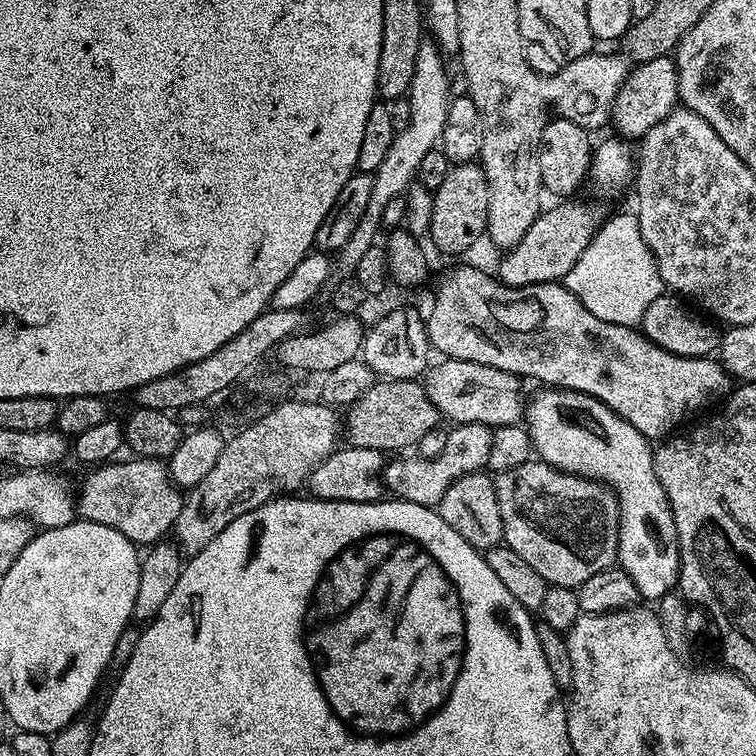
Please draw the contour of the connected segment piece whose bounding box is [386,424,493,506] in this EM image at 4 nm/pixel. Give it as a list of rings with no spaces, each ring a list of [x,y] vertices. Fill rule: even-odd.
[[[457,424],[449,431],[446,447],[438,458],[422,458],[419,454],[408,454],[405,460],[389,459],[386,464],[386,488],[393,497],[436,506],[456,479],[472,472],[483,473],[488,468],[490,442],[493,429],[485,424]]]

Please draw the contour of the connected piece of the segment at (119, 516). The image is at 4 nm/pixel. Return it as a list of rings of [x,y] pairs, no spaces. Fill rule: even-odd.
[[[143,458],[131,459],[125,464],[109,462],[103,466],[93,467],[89,471],[92,473],[84,480],[84,489],[78,492],[75,497],[76,510],[85,520],[93,520],[96,524],[105,524],[118,530],[118,534],[126,534],[126,538],[130,538],[133,544],[137,546],[151,546],[163,541],[167,537],[164,535],[167,532],[169,535],[175,529],[176,519],[184,505],[184,496],[181,489],[172,483],[165,461]]]

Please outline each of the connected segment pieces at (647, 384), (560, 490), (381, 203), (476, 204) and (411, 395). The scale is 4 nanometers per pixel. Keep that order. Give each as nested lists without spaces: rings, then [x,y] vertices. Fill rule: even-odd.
[[[456,268],[441,282],[440,289],[436,292],[436,301],[432,304],[432,313],[427,313],[426,323],[431,347],[437,353],[440,351],[439,355],[441,357],[449,360],[478,362],[486,366],[494,366],[498,370],[506,370],[510,374],[521,378],[529,376],[532,380],[541,380],[541,385],[544,386],[562,388],[569,392],[585,392],[586,395],[592,396],[595,400],[600,400],[610,411],[617,412],[622,419],[630,422],[630,426],[634,426],[641,434],[649,438],[655,438],[655,436],[664,438],[669,434],[675,433],[681,427],[679,424],[691,412],[696,412],[699,408],[706,407],[711,400],[718,399],[717,401],[719,401],[721,398],[727,397],[734,388],[733,377],[728,375],[728,371],[724,369],[724,365],[720,363],[719,359],[707,356],[682,357],[678,354],[667,352],[662,346],[656,345],[654,341],[651,341],[650,338],[635,327],[627,328],[626,326],[618,326],[614,322],[602,322],[602,318],[594,318],[594,314],[590,314],[590,310],[586,310],[586,306],[582,306],[582,302],[577,296],[560,282],[510,288],[503,284],[495,275],[487,276],[480,268]]]
[[[533,458],[514,470],[495,473],[498,511],[502,518],[503,543],[519,554],[529,566],[534,566],[547,584],[554,588],[579,589],[586,578],[617,563],[620,503],[615,492],[598,480],[575,476]]]
[[[425,38],[420,41],[418,59],[414,61],[414,79],[410,82],[410,90],[406,97],[410,106],[410,122],[406,130],[397,132],[394,142],[390,142],[390,150],[382,161],[382,166],[378,166],[372,176],[370,203],[366,206],[366,211],[350,240],[337,253],[336,270],[341,277],[348,278],[355,273],[363,255],[370,250],[370,246],[377,243],[376,236],[382,230],[381,218],[386,205],[394,202],[394,198],[405,195],[416,180],[418,166],[422,166],[422,158],[426,158],[426,154],[430,154],[430,150],[440,143],[440,135],[446,126],[450,99],[450,68],[444,65],[444,61],[446,56],[435,40]]]
[[[479,163],[453,164],[446,174],[442,186],[433,192],[434,214],[430,216],[428,236],[440,252],[456,256],[459,252],[468,252],[488,231],[488,211],[490,210],[490,190],[486,174]]]
[[[381,379],[354,401],[346,413],[347,443],[354,448],[369,448],[385,454],[392,454],[395,448],[415,449],[416,443],[442,420],[419,379]]]

